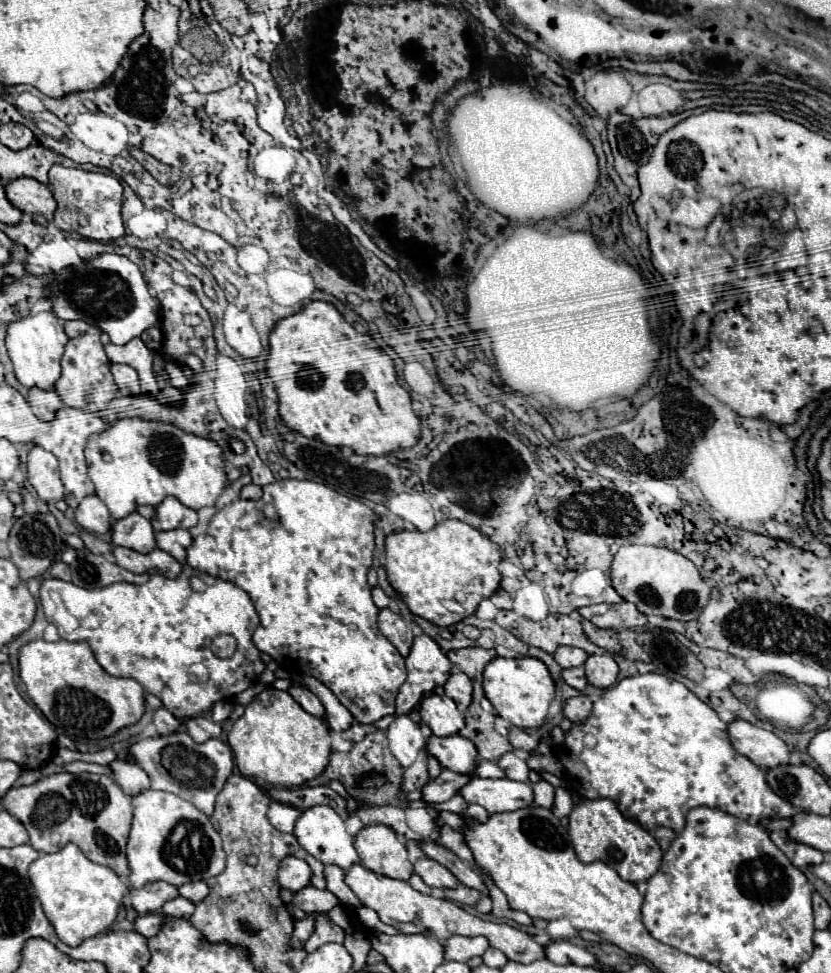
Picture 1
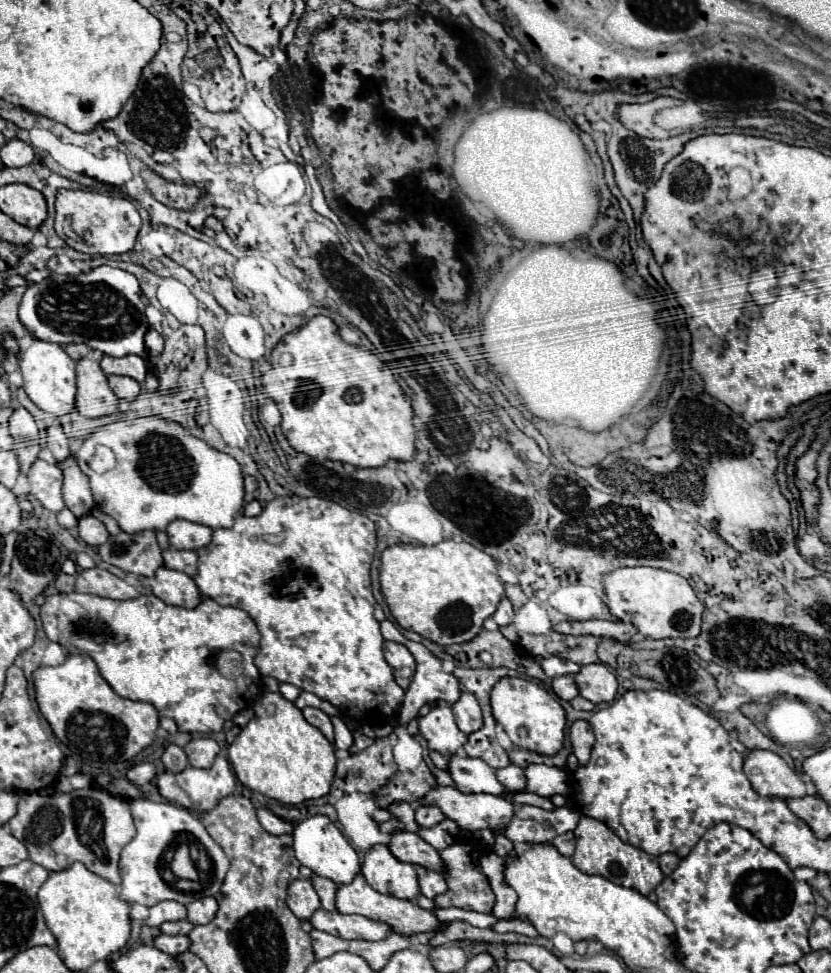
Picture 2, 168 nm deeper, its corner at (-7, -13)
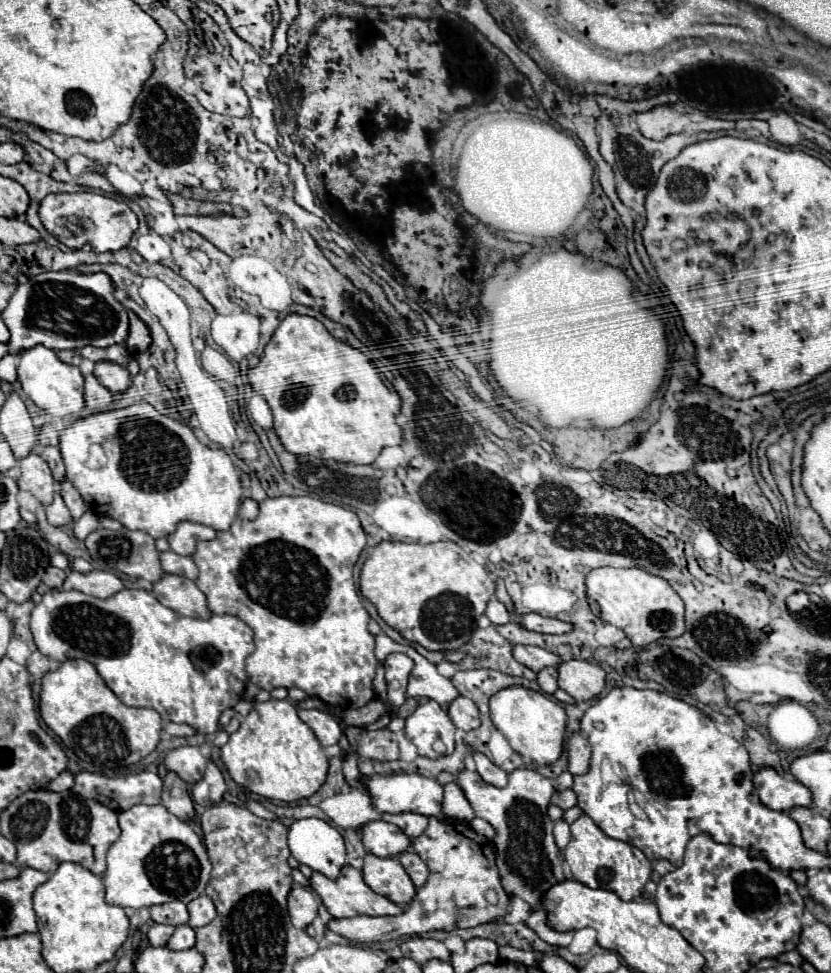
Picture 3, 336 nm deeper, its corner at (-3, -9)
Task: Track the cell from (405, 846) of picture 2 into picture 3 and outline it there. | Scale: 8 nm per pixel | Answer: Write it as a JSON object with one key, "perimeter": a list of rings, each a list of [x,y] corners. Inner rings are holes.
{"perimeter":[[[384,820],[364,824],[360,830],[360,838],[362,838],[362,846],[368,854],[382,856],[382,858],[398,856],[400,852],[408,850],[408,846],[410,846],[410,838],[402,836],[402,832],[398,832],[398,828],[394,828],[394,824],[388,824]]]}

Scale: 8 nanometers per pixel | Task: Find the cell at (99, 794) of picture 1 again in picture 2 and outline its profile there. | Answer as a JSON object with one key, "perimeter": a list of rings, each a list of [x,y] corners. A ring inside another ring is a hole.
{"perimeter":[[[84,788],[54,796],[24,792],[8,828],[26,844],[30,860],[46,870],[64,870],[74,862],[82,862],[90,872],[116,886],[122,882],[118,868],[120,852],[136,836],[128,802],[102,788]]]}

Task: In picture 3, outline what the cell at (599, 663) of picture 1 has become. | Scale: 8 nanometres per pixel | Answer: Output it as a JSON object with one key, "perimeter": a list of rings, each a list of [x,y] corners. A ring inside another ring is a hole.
{"perimeter":[[[570,660],[558,666],[558,686],[576,702],[596,698],[604,690],[604,680],[604,670],[586,660]]]}

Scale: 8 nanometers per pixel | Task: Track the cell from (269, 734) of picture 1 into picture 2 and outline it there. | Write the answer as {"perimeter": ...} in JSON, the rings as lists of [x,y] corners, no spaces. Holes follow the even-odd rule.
{"perimeter":[[[264,692],[256,700],[254,718],[230,744],[228,760],[248,790],[274,798],[280,804],[302,804],[326,796],[336,772],[334,746],[318,728],[306,724],[302,712],[280,692]]]}

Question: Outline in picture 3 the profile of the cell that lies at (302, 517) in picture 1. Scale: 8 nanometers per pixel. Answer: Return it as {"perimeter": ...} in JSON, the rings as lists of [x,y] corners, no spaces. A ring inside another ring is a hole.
{"perimeter":[[[280,496],[280,498],[266,498],[260,502],[260,514],[256,520],[242,520],[236,518],[232,528],[226,532],[218,532],[218,536],[210,542],[200,542],[196,554],[192,560],[196,562],[200,574],[196,580],[196,586],[206,594],[208,598],[208,608],[212,614],[232,614],[240,618],[246,626],[252,628],[254,632],[254,644],[256,652],[252,652],[246,658],[246,674],[252,684],[256,684],[262,690],[274,690],[274,688],[300,688],[312,698],[320,698],[326,704],[332,704],[342,710],[352,710],[352,708],[362,708],[370,700],[374,700],[374,690],[372,690],[372,680],[376,674],[376,658],[374,658],[374,636],[368,632],[368,612],[364,610],[356,584],[352,580],[352,568],[366,546],[366,534],[360,526],[358,516],[352,510],[346,510],[336,504],[328,504],[310,496],[302,498],[290,498],[290,496]]]}

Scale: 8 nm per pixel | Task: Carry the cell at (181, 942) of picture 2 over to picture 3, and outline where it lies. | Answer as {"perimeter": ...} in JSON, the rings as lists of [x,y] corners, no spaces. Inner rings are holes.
{"perimeter":[[[176,926],[176,932],[168,940],[166,948],[170,948],[170,950],[188,950],[188,948],[194,948],[194,944],[196,944],[194,930],[190,926]]]}

